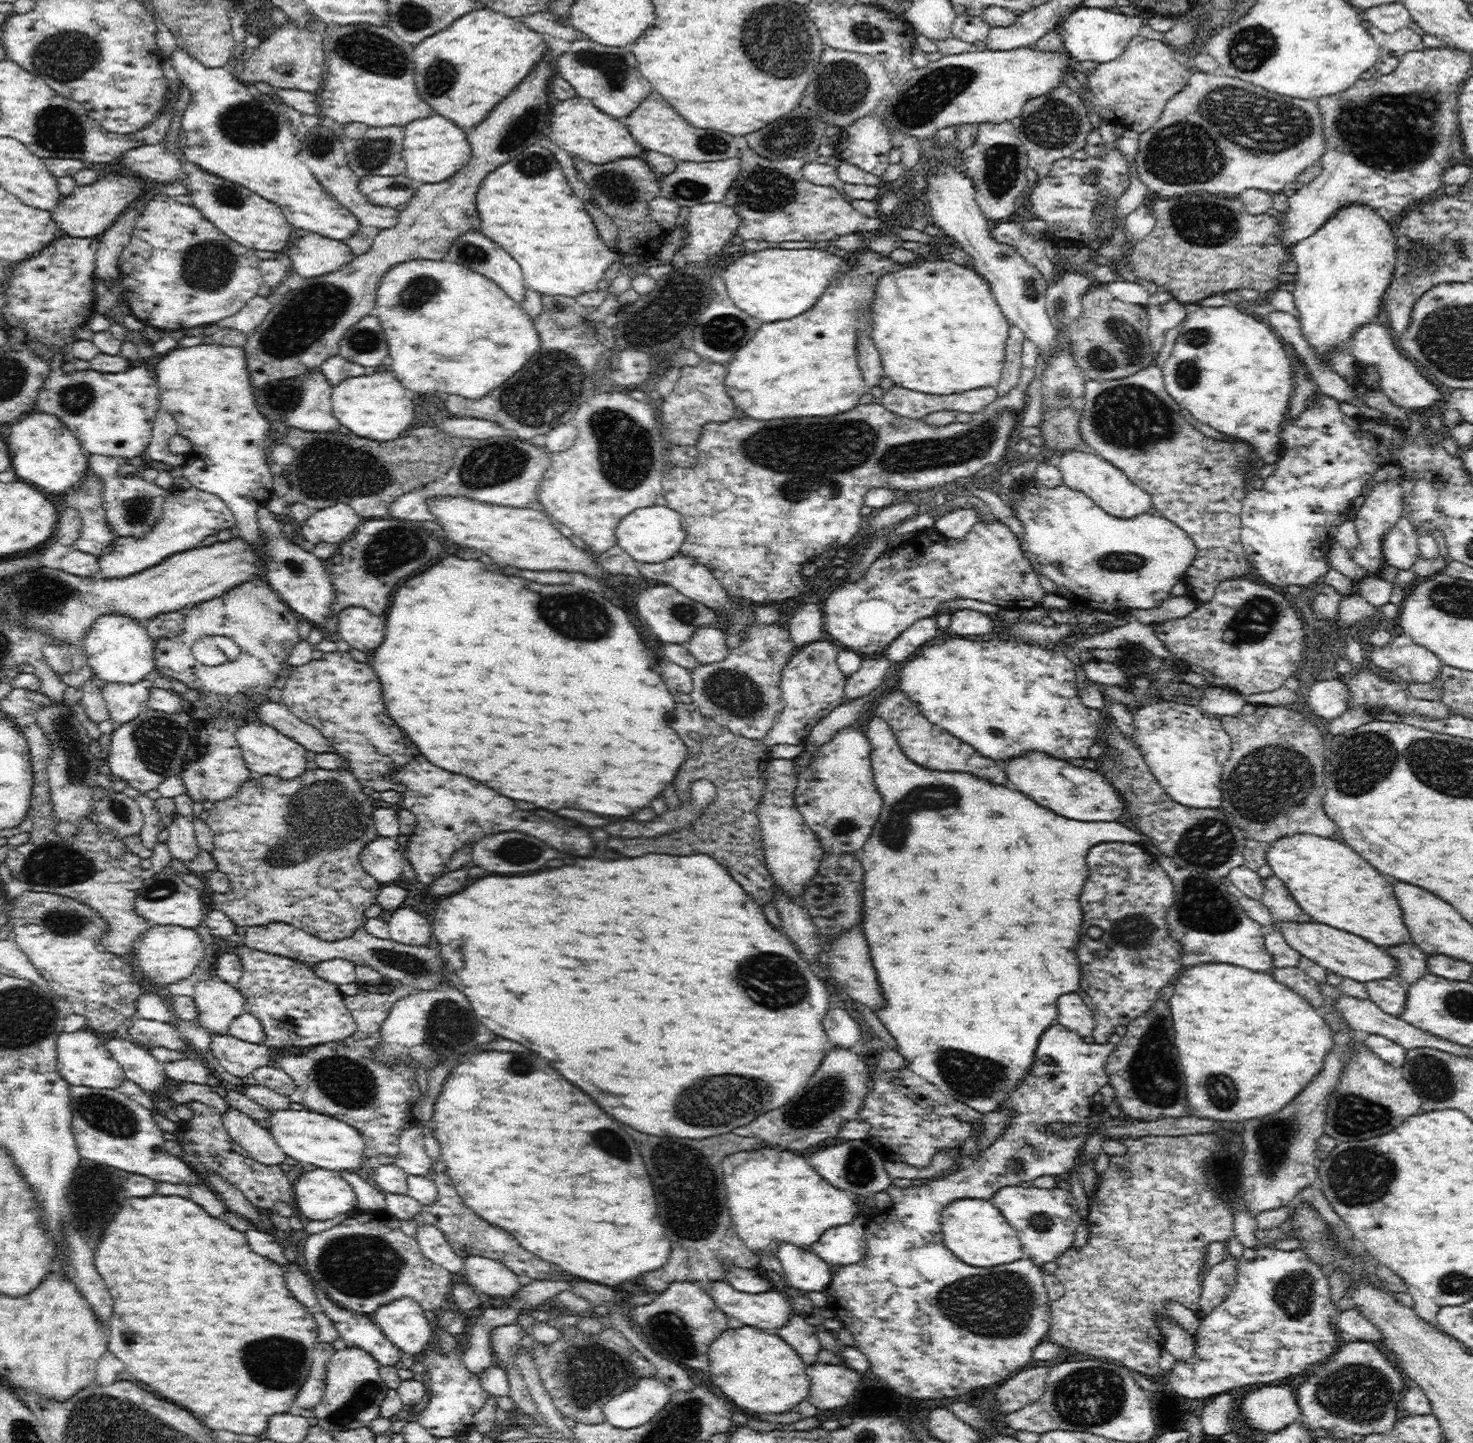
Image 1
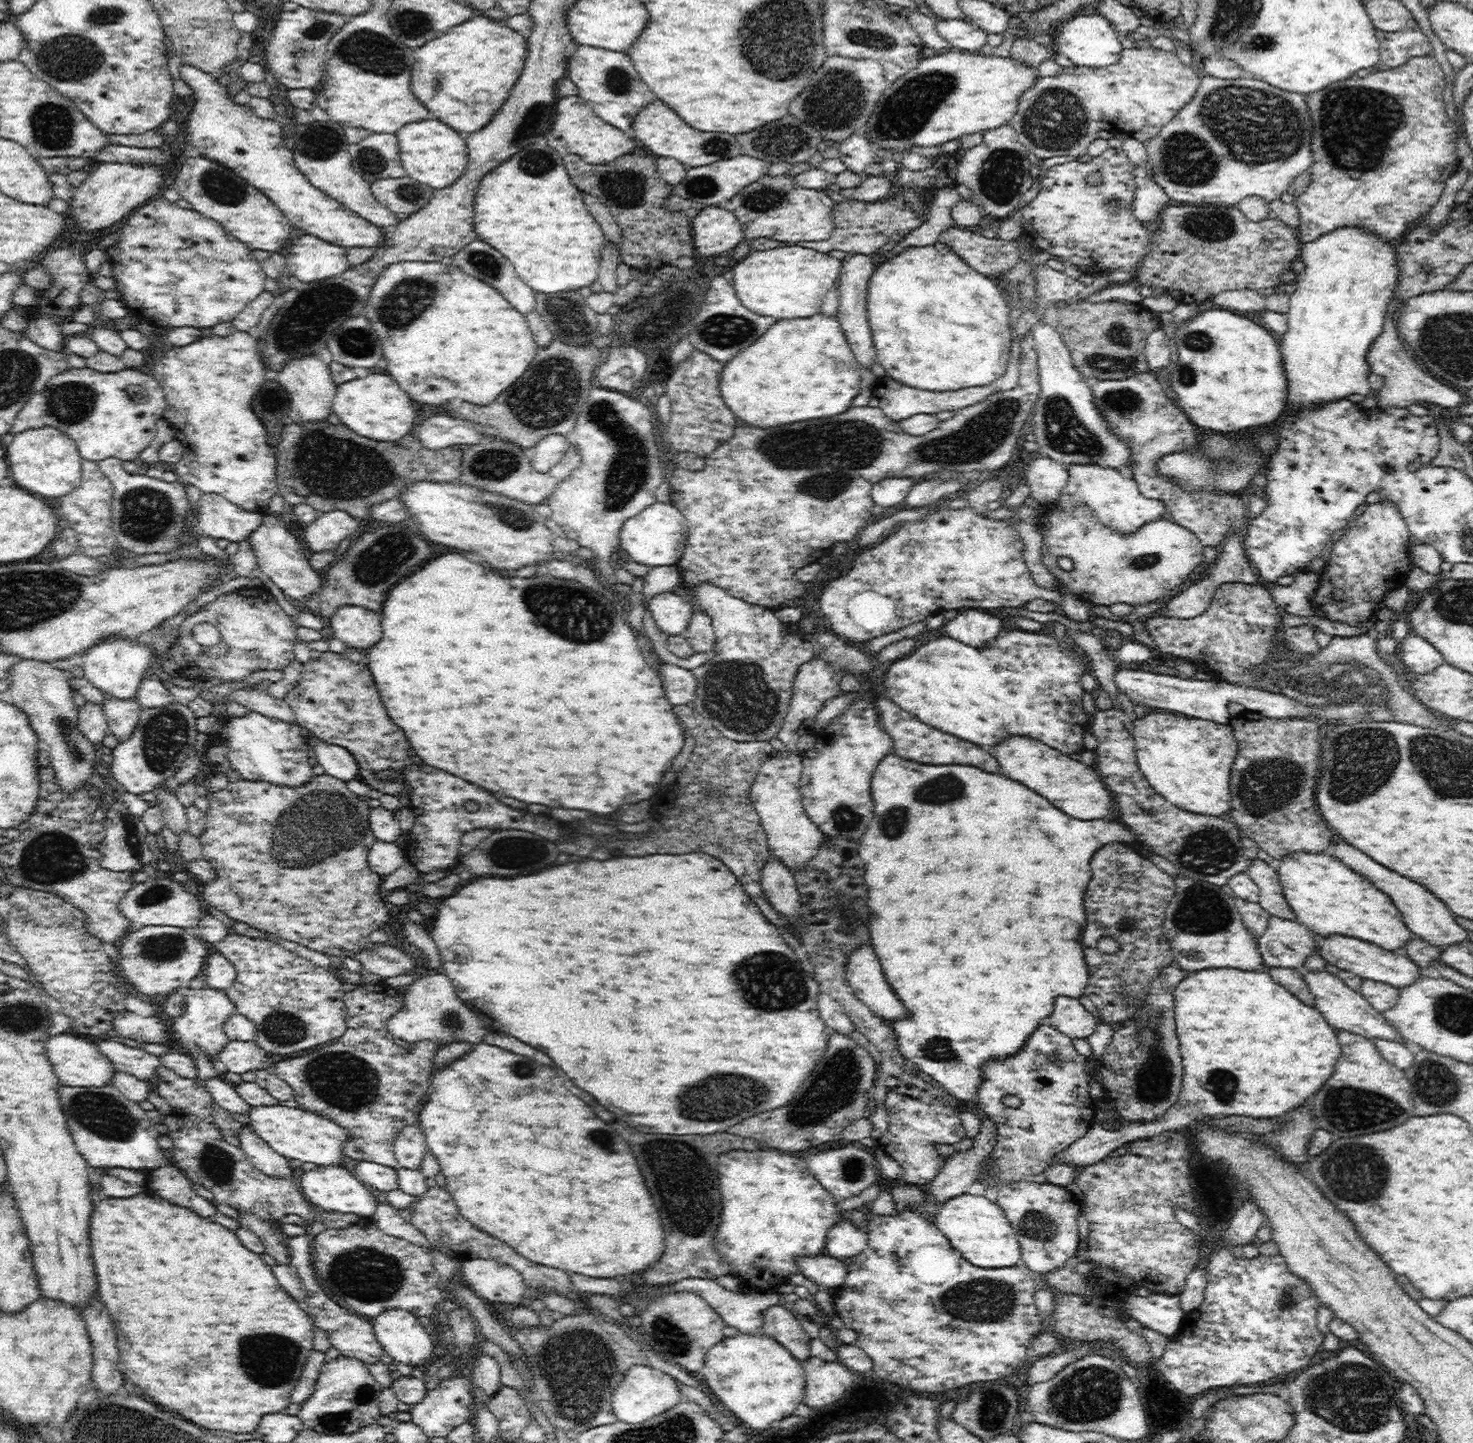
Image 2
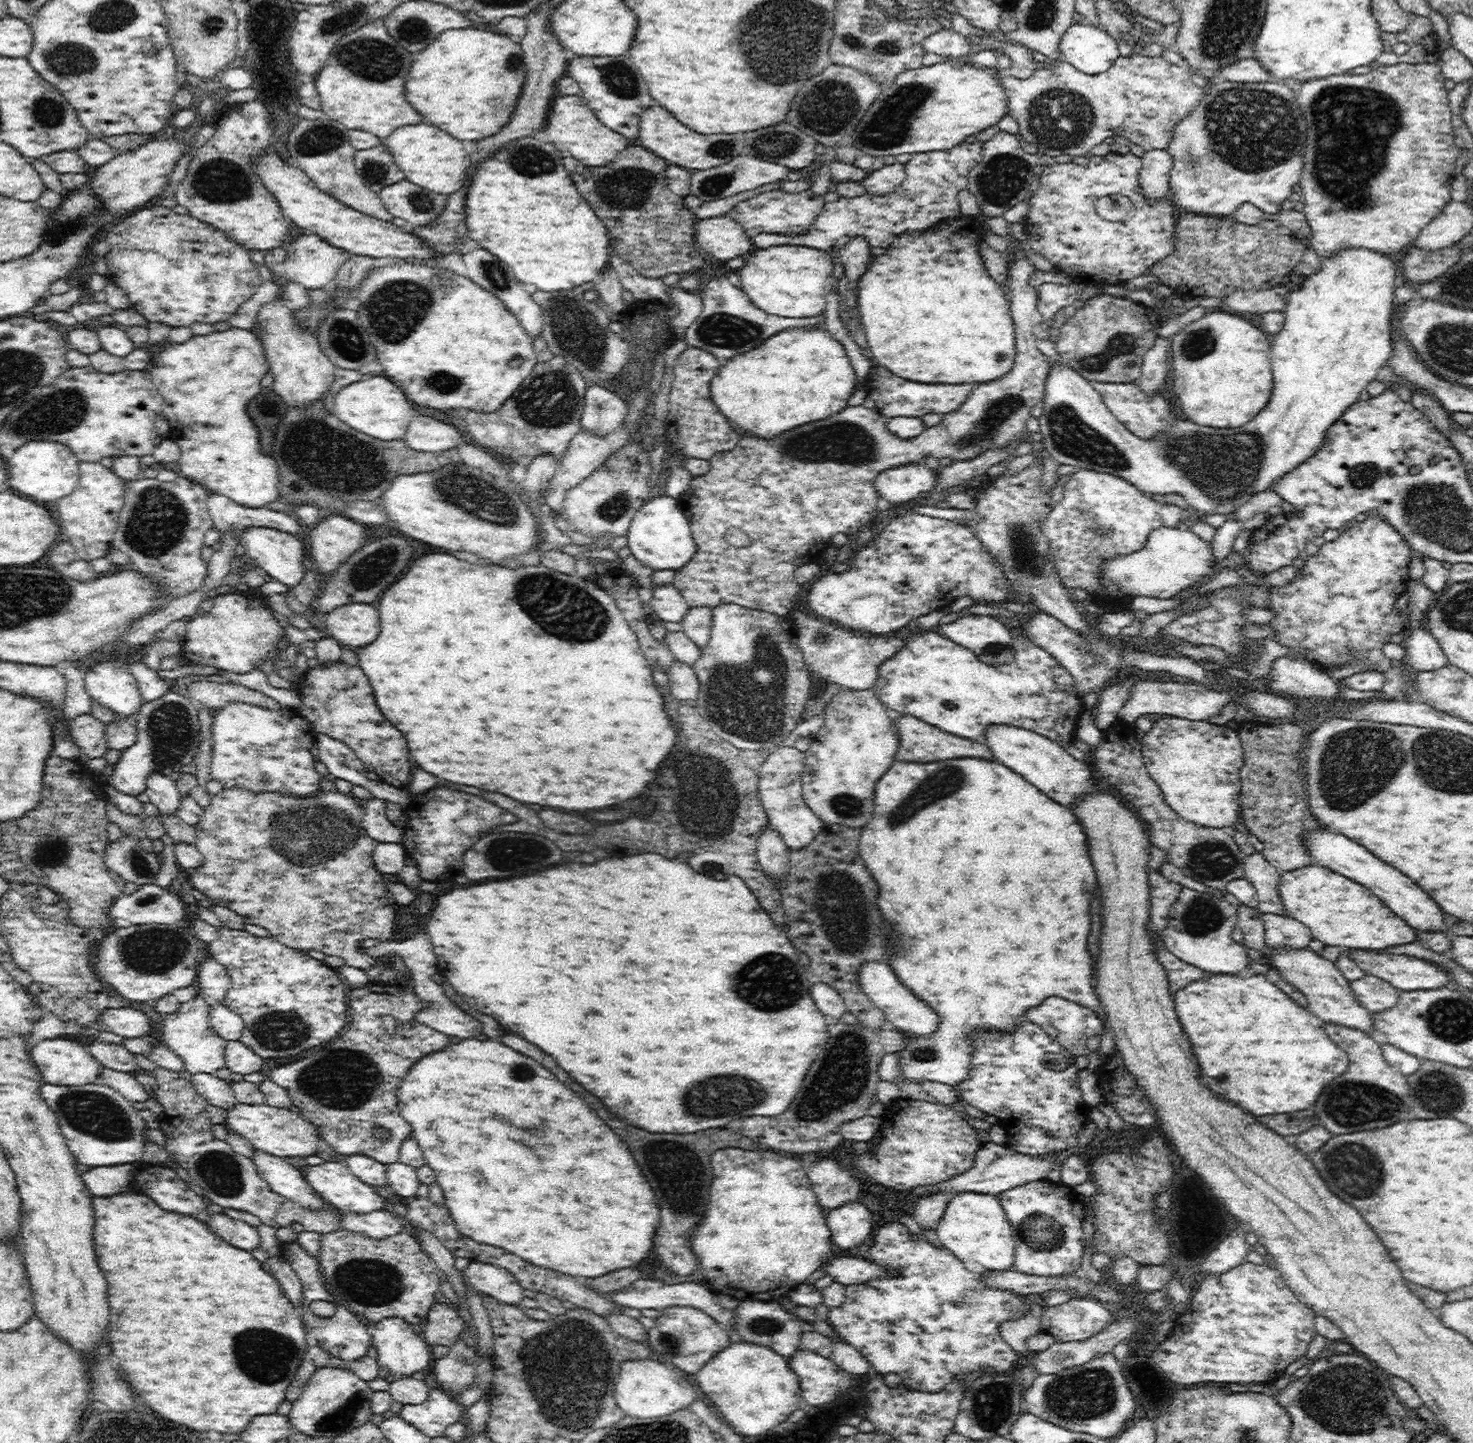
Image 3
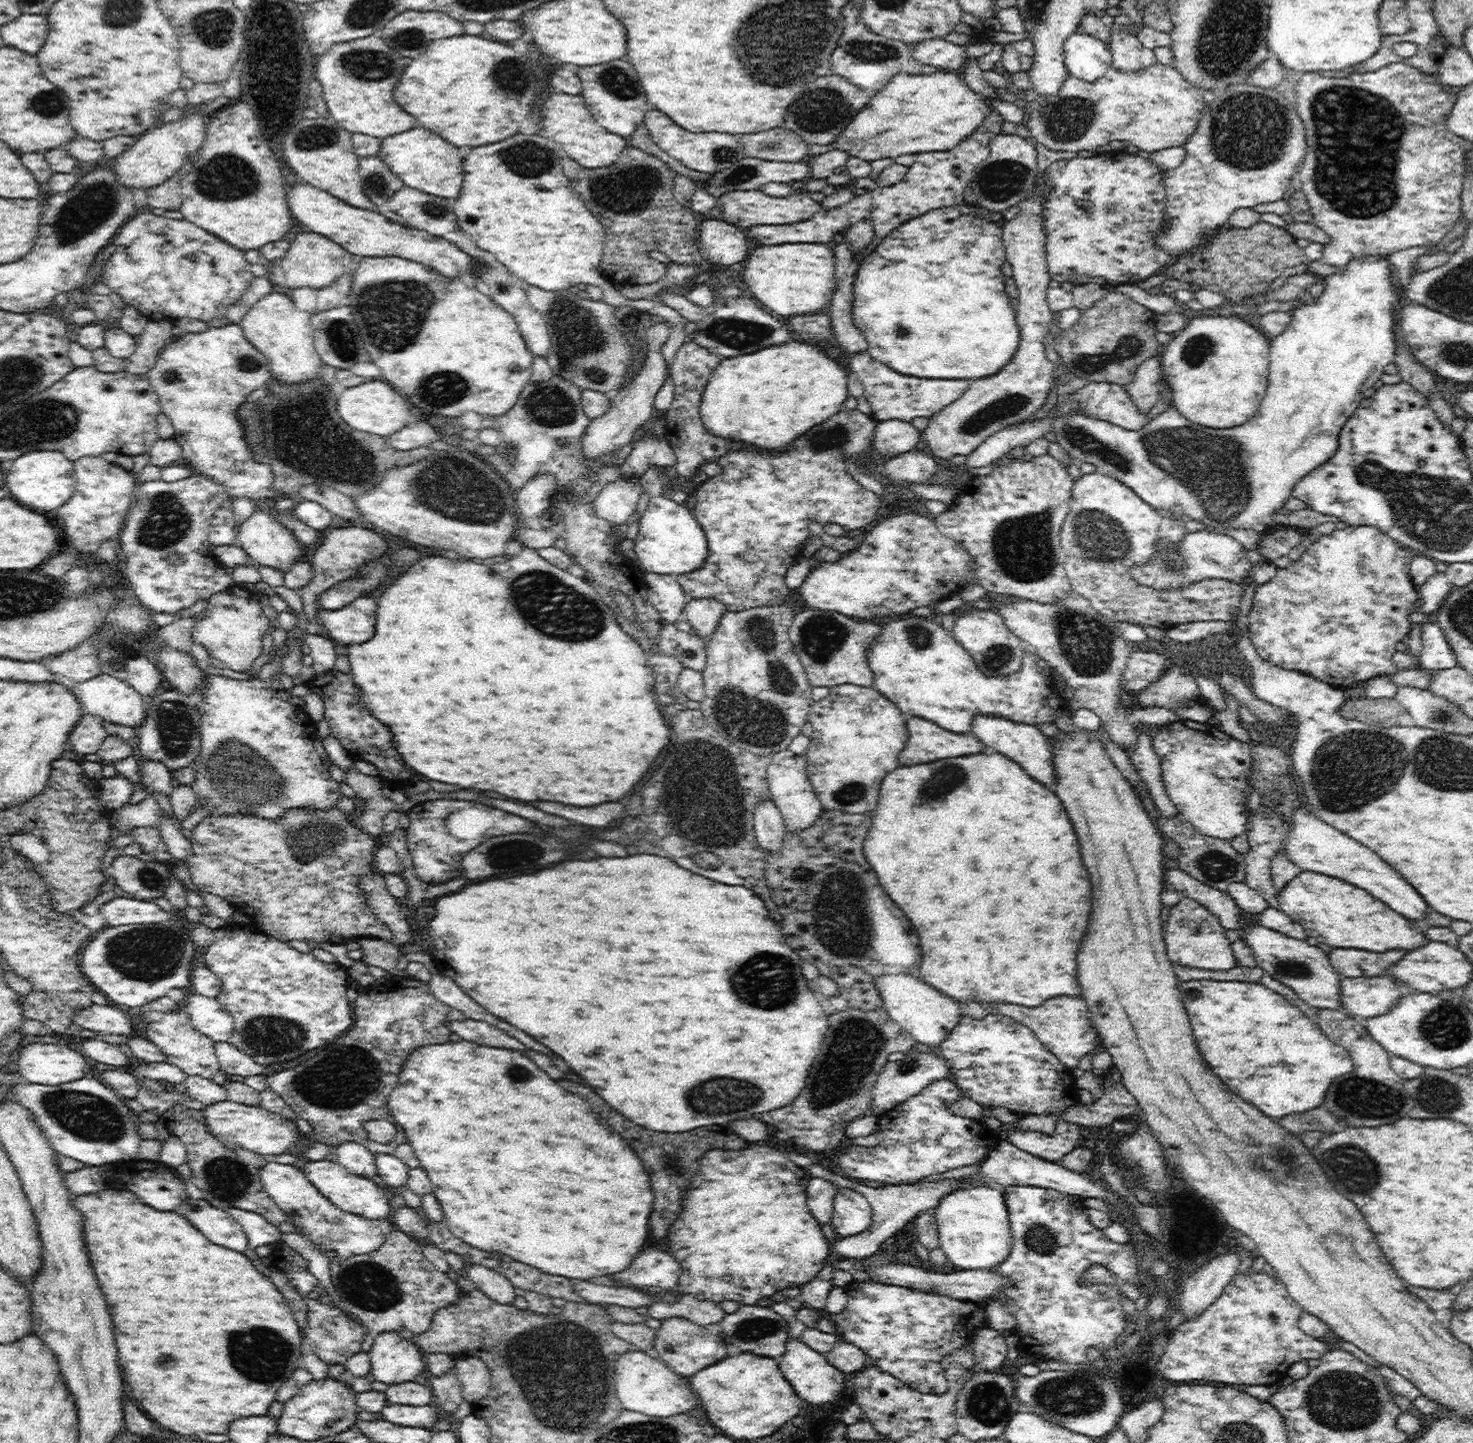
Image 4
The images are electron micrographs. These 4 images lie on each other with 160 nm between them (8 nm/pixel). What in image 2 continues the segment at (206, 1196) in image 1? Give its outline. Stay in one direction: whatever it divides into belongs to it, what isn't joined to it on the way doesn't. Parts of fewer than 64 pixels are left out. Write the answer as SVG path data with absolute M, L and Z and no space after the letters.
M174 1163L159 1166L149 1171L147 1184L154 1194L168 1202L176 1202L184 1208L194 1210L200 1216L216 1214L217 1204L214 1201L198 1196L192 1189L191 1180Z

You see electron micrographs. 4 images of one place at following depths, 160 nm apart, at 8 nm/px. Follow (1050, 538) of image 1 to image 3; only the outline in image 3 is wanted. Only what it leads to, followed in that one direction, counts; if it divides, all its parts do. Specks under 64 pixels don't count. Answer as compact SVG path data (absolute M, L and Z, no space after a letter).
M1160 526L1148 534L1144 548L1104 560L1098 577L1106 587L1104 591L1134 597L1172 598L1189 586L1199 585L1206 576L1214 576L1212 568L1217 562L1212 554L1212 543L1201 539L1189 529Z

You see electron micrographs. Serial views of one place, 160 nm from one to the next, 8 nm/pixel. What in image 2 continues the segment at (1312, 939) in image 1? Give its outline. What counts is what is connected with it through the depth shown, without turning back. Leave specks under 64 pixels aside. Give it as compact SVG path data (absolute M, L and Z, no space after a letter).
M1314 936L1316 939L1316 949L1322 957L1339 969L1346 970L1354 975L1358 975L1363 979L1372 979L1373 981L1390 983L1398 989L1404 986L1410 986L1412 982L1416 982L1420 978L1420 969L1418 965L1412 961L1408 955L1394 954L1394 952L1384 952L1384 948L1370 944L1370 942L1362 942L1358 938L1350 938L1350 936Z

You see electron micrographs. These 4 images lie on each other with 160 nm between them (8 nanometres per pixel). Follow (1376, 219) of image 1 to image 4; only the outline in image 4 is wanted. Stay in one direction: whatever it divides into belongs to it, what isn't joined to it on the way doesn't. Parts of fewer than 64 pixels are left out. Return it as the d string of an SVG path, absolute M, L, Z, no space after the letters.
M1387 257L1353 259L1343 268L1343 274L1326 276L1325 289L1318 299L1304 298L1302 306L1291 312L1288 326L1270 344L1268 390L1258 416L1250 420L1248 446L1244 446L1248 430L1244 432L1240 426L1214 430L1192 424L1173 404L1140 430L1126 430L1087 416L1081 410L1054 415L1052 431L1056 436L1055 442L1074 462L1094 464L1098 472L1123 482L1156 509L1170 510L1184 519L1203 522L1210 530L1247 528L1260 536L1274 530L1278 525L1274 516L1282 512L1282 506L1292 497L1296 482L1336 454L1338 434L1360 406L1364 390L1374 387L1380 376L1385 374L1384 368L1395 362L1397 346L1392 331L1392 307L1400 294L1392 288L1390 267Z

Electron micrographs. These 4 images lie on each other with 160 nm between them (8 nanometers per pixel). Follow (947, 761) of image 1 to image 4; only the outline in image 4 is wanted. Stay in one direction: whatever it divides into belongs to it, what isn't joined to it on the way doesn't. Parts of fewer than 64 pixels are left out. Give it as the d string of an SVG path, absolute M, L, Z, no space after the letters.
M926 718L908 720L908 744L900 754L902 766L934 762L950 756L966 756L982 752L984 744L968 734L952 734Z

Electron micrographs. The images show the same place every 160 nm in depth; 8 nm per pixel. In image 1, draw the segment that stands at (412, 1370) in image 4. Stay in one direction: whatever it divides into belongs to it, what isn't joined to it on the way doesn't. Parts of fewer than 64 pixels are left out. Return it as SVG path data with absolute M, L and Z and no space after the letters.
M396 1298L375 1310L374 1320L388 1341L407 1356L424 1352L432 1330L424 1309L411 1298Z

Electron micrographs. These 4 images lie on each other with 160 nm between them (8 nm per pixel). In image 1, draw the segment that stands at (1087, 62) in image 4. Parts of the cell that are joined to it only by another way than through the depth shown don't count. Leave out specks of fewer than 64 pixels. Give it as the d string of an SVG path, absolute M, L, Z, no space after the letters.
M1077 7L1062 21L1061 34L1065 46L1064 51L1068 53L1074 65L1078 65L1084 60L1098 63L1110 62L1125 51L1132 36L1139 35L1139 30L1144 26L1144 22L1147 22L1153 29L1164 33L1174 26L1174 16L1159 14L1145 19L1139 16L1126 16L1124 10Z

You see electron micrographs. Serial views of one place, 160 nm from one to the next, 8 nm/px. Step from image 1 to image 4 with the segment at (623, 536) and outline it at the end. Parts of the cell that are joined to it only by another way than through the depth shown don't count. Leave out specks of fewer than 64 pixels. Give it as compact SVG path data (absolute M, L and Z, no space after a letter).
M653 464L639 477L639 483L650 494L647 509L637 517L639 533L634 539L634 550L644 573L678 575L698 570L708 556L708 541L704 530L686 504L678 504L662 495L662 481Z

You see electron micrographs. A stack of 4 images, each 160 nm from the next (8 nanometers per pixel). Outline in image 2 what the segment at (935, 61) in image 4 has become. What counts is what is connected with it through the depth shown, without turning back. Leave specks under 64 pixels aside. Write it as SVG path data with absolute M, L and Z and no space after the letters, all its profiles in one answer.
M960 19L936 20L938 35L948 41L953 50L978 52L987 44L988 34L974 22Z

